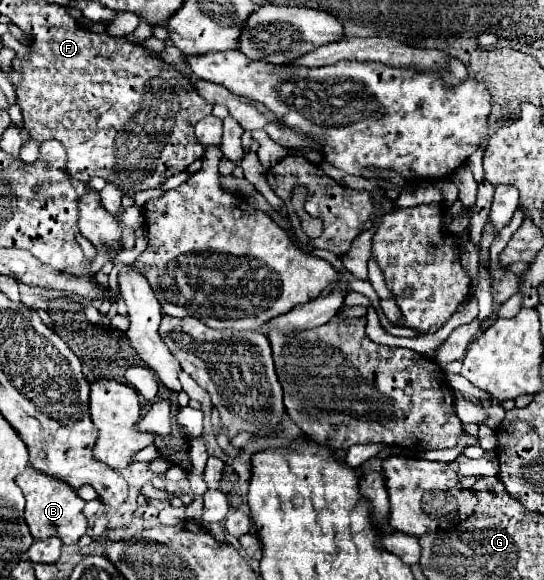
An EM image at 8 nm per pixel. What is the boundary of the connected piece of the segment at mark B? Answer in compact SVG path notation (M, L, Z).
M26 467L24 473L16 477L16 485L24 493L26 525L30 527L30 533L36 541L38 539L48 539L48 537L58 537L64 545L78 543L78 539L88 529L88 521L82 515L84 501L78 499L74 489L70 489L68 485L62 485L62 481L54 481L52 477L46 477L44 473L38 473L32 467Z

